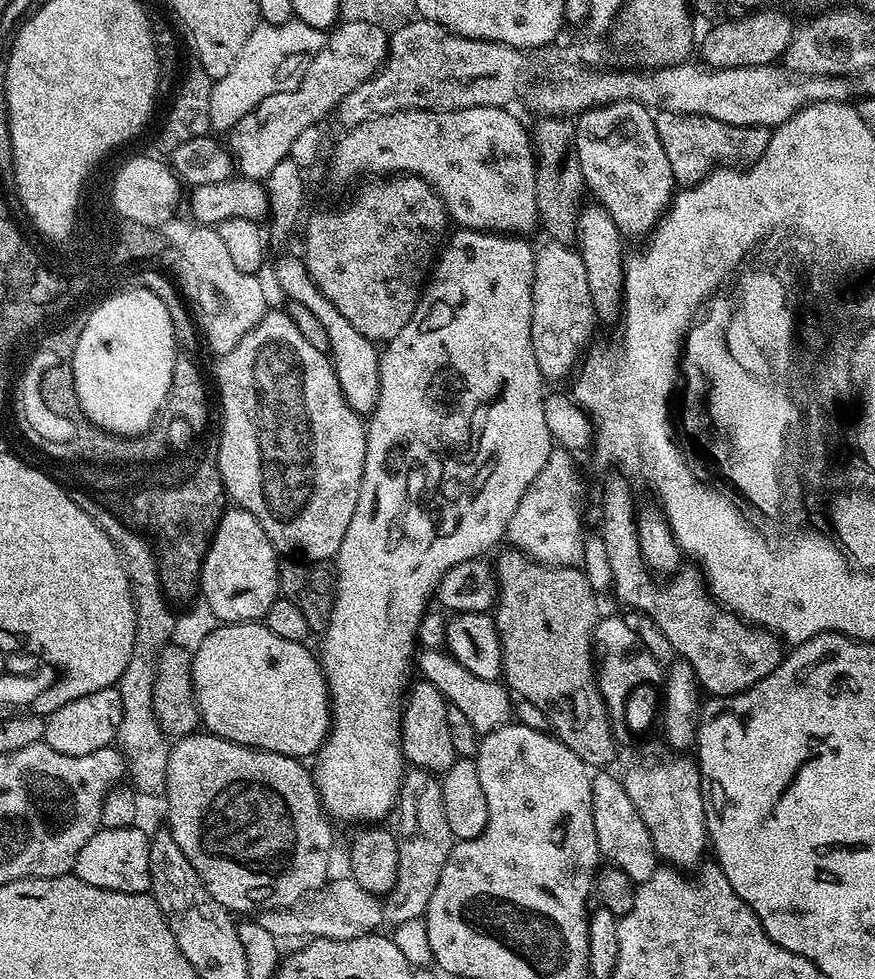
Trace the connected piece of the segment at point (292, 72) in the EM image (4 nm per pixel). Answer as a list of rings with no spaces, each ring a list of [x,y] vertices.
[[[295,18],[281,24],[257,24],[250,38],[246,38],[246,46],[242,46],[238,62],[234,62],[234,67],[227,72],[226,78],[213,83],[209,104],[211,127],[217,133],[227,134],[239,120],[247,120],[255,113],[262,98],[294,90],[298,82],[302,82],[306,66],[314,62],[314,54],[322,50],[325,39],[325,33],[321,29],[306,26],[306,22]]]

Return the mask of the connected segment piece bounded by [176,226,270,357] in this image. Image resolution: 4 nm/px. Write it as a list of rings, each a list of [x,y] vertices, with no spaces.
[[[196,226],[193,227],[193,232],[188,232],[184,236],[184,241],[178,244],[178,250],[180,246],[180,265],[176,268],[176,280],[180,283],[180,292],[182,295],[188,299],[188,304],[190,307],[196,311],[196,320],[200,323],[200,328],[204,331],[204,340],[209,344],[210,347],[216,351],[215,355],[217,357],[225,356],[230,350],[234,350],[234,346],[238,346],[238,342],[242,342],[244,335],[250,330],[254,330],[254,326],[258,326],[258,322],[262,319],[265,312],[269,311],[270,304],[268,300],[264,297],[264,288],[260,285],[260,276],[253,274],[251,272],[243,272],[238,270],[238,266],[234,266],[234,262],[230,259],[230,253],[226,251],[226,245],[223,244],[222,238],[218,238],[215,227],[212,226]]]

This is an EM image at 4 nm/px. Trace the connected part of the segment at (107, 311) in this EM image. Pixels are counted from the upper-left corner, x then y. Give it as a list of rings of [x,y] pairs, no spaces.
[[[135,286],[104,300],[90,314],[73,354],[74,386],[88,421],[116,436],[136,436],[148,427],[151,429],[168,396],[177,355],[172,312],[164,305],[162,297],[155,296],[148,288]]]

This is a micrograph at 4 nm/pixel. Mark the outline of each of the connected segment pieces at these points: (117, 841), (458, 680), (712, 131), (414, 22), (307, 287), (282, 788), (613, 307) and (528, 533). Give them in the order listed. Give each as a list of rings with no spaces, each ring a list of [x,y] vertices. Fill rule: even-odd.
[[[140,826],[130,828],[100,827],[78,850],[74,875],[82,882],[90,882],[90,886],[98,886],[102,890],[118,890],[126,894],[148,892],[152,887],[150,882],[150,846],[149,833],[143,832]]]
[[[424,648],[415,657],[415,667],[423,679],[429,680],[444,695],[445,700],[453,708],[461,710],[462,714],[473,723],[477,733],[488,735],[495,728],[509,723],[514,714],[512,696],[509,689],[499,681],[479,679],[477,675],[470,674],[465,667],[459,664],[447,651],[439,648]]]
[[[656,112],[655,117],[658,139],[662,142],[662,150],[666,150],[670,170],[674,170],[674,178],[680,186],[697,184],[717,166],[747,170],[762,158],[762,154],[766,154],[766,146],[772,137],[767,128],[734,126],[709,116]]]
[[[413,18],[407,24],[400,25],[391,33],[388,42],[388,56],[384,59],[384,67],[376,71],[375,76],[370,77],[366,82],[362,82],[358,86],[354,86],[354,90],[350,90],[350,94],[346,94],[346,98],[342,98],[342,102],[336,108],[334,120],[344,124],[345,129],[358,126],[362,122],[366,122],[370,118],[378,118],[386,114],[394,114],[395,112],[408,112],[411,108],[420,108],[424,112],[453,112],[454,110],[462,110],[473,108],[474,106],[494,106],[495,108],[507,107],[511,105],[511,101],[518,97],[524,90],[538,78],[536,77],[540,71],[544,71],[554,78],[563,78],[569,75],[568,68],[568,50],[559,44],[551,44],[545,48],[536,48],[526,51],[525,49],[506,46],[504,43],[498,43],[495,40],[468,39],[460,36],[457,32],[450,31],[449,28],[443,28],[441,24],[435,24],[423,18]]]
[[[299,255],[284,256],[277,262],[276,284],[288,295],[289,301],[302,302],[302,306],[308,307],[318,317],[318,322],[326,326],[332,368],[336,372],[346,402],[356,413],[372,413],[376,409],[380,389],[380,352],[377,345],[362,334],[358,334],[358,330],[354,330],[354,325],[342,314],[338,314],[338,310],[334,310],[334,304],[326,298],[326,294],[322,294],[322,290],[318,290],[314,278],[310,278]]]
[[[197,730],[190,736],[181,736],[169,747],[166,762],[166,786],[162,793],[163,799],[168,799],[167,831],[172,833],[174,842],[178,842],[182,854],[190,858],[190,866],[198,870],[198,878],[210,890],[214,902],[228,909],[233,914],[259,914],[273,912],[279,908],[297,907],[309,894],[325,887],[329,879],[328,859],[332,856],[332,827],[333,821],[324,810],[320,796],[316,793],[316,783],[312,780],[311,771],[303,768],[301,761],[295,756],[283,756],[267,752],[261,748],[247,748],[241,744],[230,742],[221,736],[213,736],[207,730]]]
[[[588,202],[580,210],[580,234],[578,237],[578,251],[582,258],[582,266],[586,266],[586,282],[590,286],[590,298],[594,302],[594,310],[601,321],[608,320],[611,316],[619,317],[622,312],[622,293],[624,291],[624,252],[625,237],[620,235],[618,226],[599,202]]]
[[[559,446],[553,447],[542,474],[530,482],[514,518],[510,518],[506,540],[515,551],[525,552],[540,564],[550,564],[557,568],[571,568],[581,563],[584,554],[586,531],[580,521],[580,503],[584,500],[584,484],[576,469],[577,457]]]

